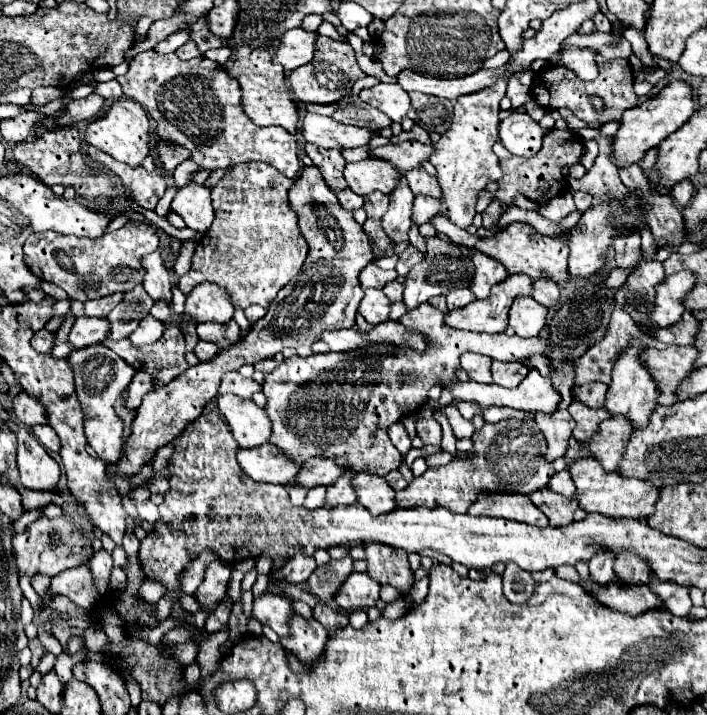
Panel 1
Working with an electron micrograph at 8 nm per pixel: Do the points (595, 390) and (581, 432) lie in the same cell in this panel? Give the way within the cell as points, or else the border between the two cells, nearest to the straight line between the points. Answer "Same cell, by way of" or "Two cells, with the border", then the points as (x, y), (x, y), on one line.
Two cells, with the border (573, 401), (582, 402), (582, 404), (585, 404), (586, 406), (588, 406), (588, 408), (593, 409), (600, 409), (604, 407)

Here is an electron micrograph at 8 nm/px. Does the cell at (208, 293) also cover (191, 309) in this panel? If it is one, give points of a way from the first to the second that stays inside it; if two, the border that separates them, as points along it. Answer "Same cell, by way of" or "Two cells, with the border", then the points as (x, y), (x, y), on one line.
Same cell, by way of (190, 305)

